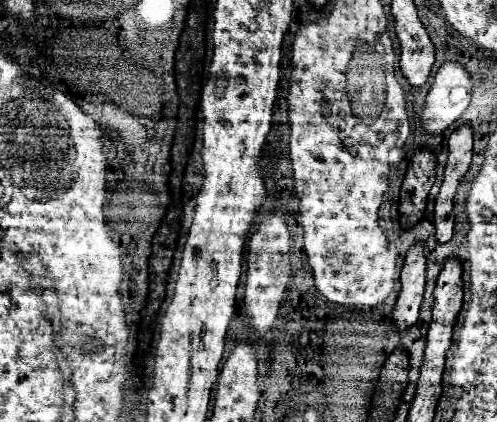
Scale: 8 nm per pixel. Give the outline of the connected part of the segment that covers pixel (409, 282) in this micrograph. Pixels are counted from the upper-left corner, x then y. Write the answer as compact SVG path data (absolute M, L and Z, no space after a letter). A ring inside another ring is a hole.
M415 241L407 251L401 271L401 293L393 311L393 321L399 329L407 329L419 317L419 307L425 293L425 243Z

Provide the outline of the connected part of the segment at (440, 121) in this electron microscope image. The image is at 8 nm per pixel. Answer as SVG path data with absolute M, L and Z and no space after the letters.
M447 61L435 75L431 91L425 99L423 129L441 133L451 127L471 103L473 79L471 73L457 61Z

